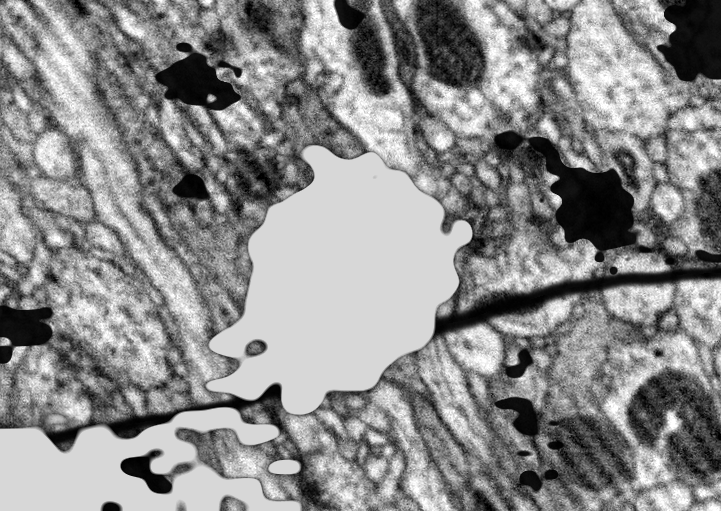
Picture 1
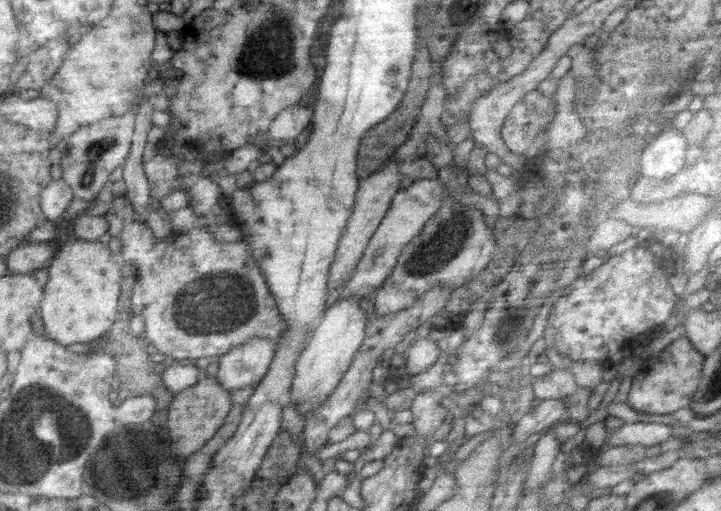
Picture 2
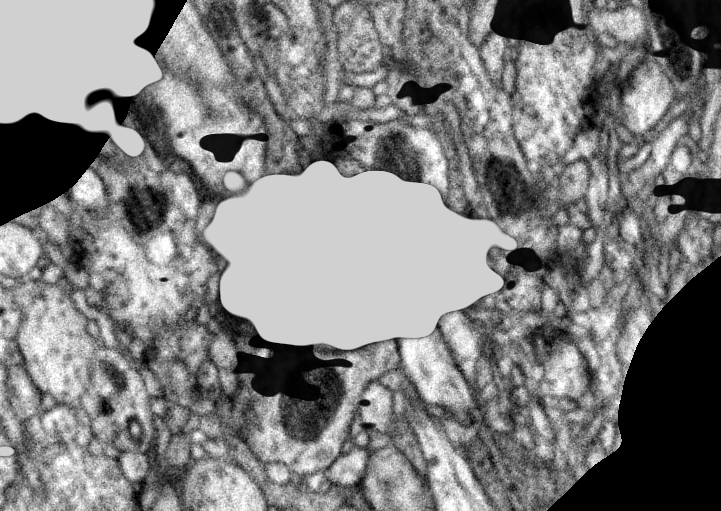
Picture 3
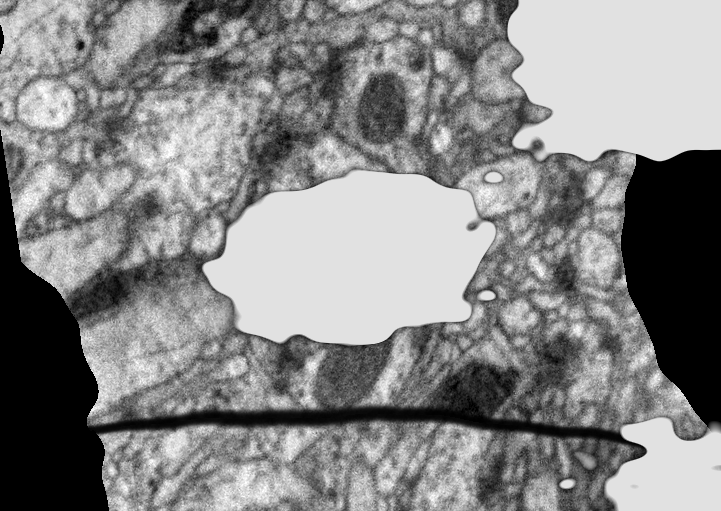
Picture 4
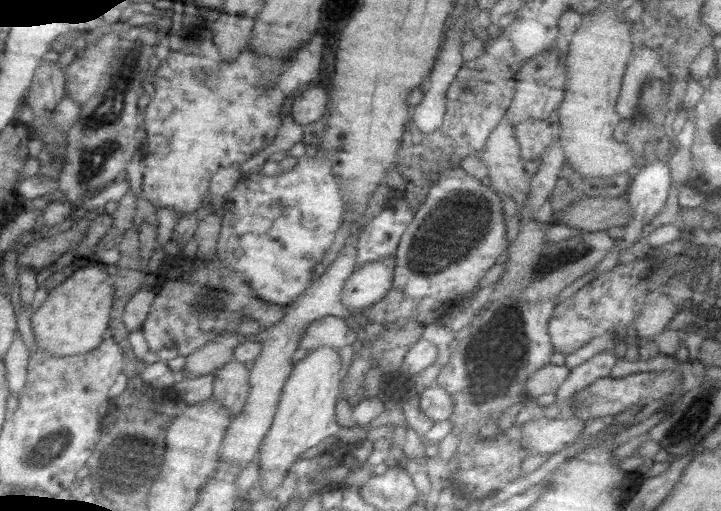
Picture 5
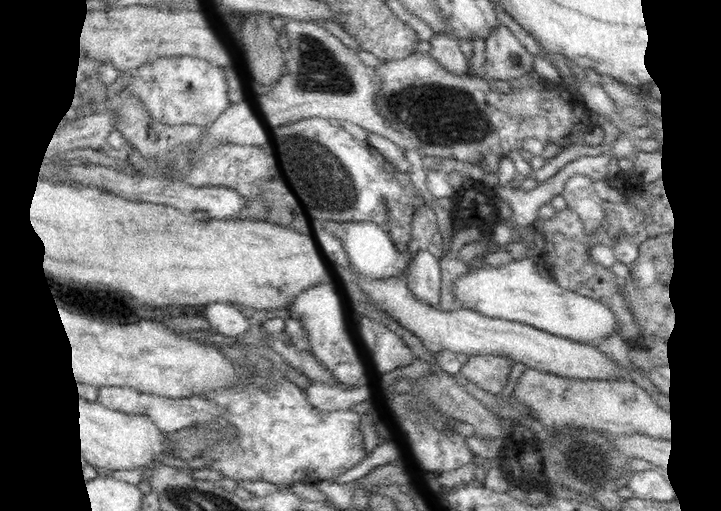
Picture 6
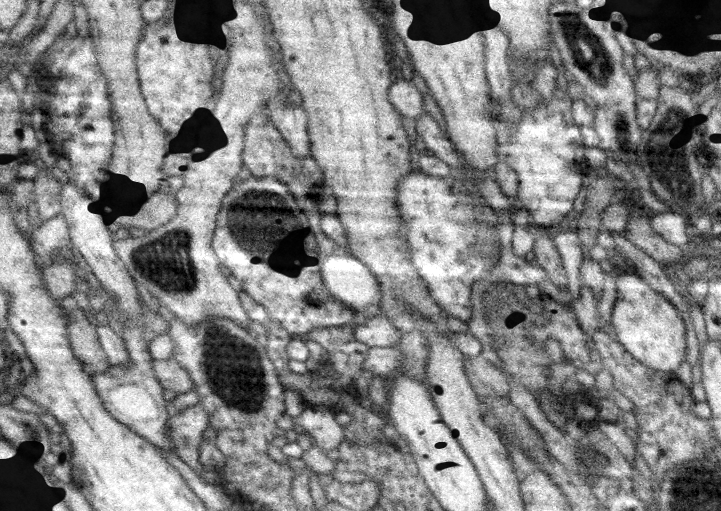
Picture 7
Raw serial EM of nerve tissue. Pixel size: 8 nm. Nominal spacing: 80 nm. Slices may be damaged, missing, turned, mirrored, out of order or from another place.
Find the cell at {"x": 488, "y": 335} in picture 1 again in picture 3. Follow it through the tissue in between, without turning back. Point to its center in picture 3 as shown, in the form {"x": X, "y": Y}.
{"x": 376, "y": 407}

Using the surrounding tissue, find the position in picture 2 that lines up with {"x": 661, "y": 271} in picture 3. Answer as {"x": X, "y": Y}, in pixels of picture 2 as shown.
{"x": 529, "y": 505}

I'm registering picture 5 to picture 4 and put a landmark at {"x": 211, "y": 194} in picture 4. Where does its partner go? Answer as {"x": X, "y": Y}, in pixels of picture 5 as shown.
{"x": 265, "y": 120}

